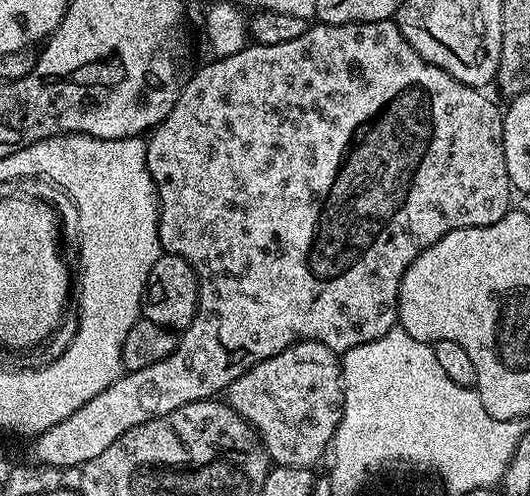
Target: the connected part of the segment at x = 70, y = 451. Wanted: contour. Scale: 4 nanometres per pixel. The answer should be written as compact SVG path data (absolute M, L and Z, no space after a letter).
M391 19L347 24L316 22L305 33L302 33L301 37L296 37L293 41L282 42L279 45L252 42L229 57L224 59L215 57L210 61L212 63L207 63L204 67L196 66L192 70L191 79L181 89L181 97L177 97L177 105L173 105L173 109L169 109L167 116L161 120L158 127L150 132L149 138L146 140L147 168L155 182L155 192L159 194L159 245L164 252L181 256L198 275L199 304L197 305L197 313L190 325L178 336L173 353L169 353L169 357L165 357L145 369L137 369L136 371L129 371L120 375L117 381L113 381L113 385L109 385L109 389L101 389L101 393L97 393L97 397L93 397L93 401L85 401L85 405L81 405L81 409L77 409L77 413L69 413L69 417L65 417L65 421L57 421L57 425L53 425L47 431L42 431L39 435L34 436L33 443L35 443L36 459L34 459L34 462L44 468L58 469L69 466L82 468L83 464L93 461L93 457L101 457L101 453L105 453L105 449L109 449L109 445L113 445L113 441L117 441L117 437L121 437L129 429L133 429L145 421L153 421L165 413L173 413L173 409L181 409L181 405L189 405L198 399L209 399L216 393L226 392L227 386L233 381L237 381L237 377L241 377L249 369L253 369L253 365L257 365L261 361L281 353L285 348L291 347L295 343L304 341L323 343L329 350L342 353L353 349L357 345L365 345L369 341L377 341L377 337L385 337L385 333L392 331L399 322L399 286L409 269L409 265L413 265L415 258L425 249L429 249L429 245L441 241L441 237L445 237L457 229L488 227L497 221L501 221L501 217L505 217L507 212L512 210L513 199L511 203L511 195L513 196L513 188L509 181L509 173L505 169L503 111L501 107L498 107L493 100L486 99L483 96L484 92L480 88L470 87L461 81L457 81L452 75L445 73L445 69L441 69L437 65L422 59L417 53L417 49L413 49L413 45L409 45L409 41L405 41L398 22Z

